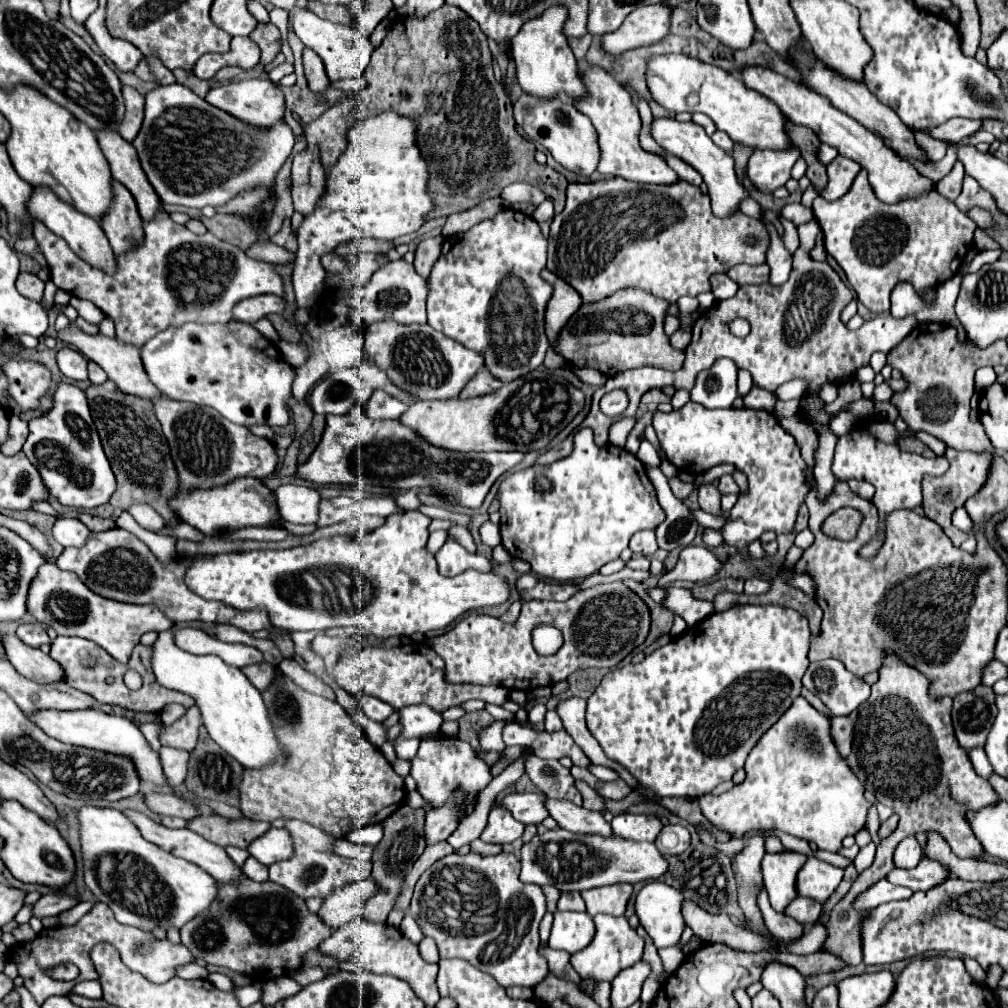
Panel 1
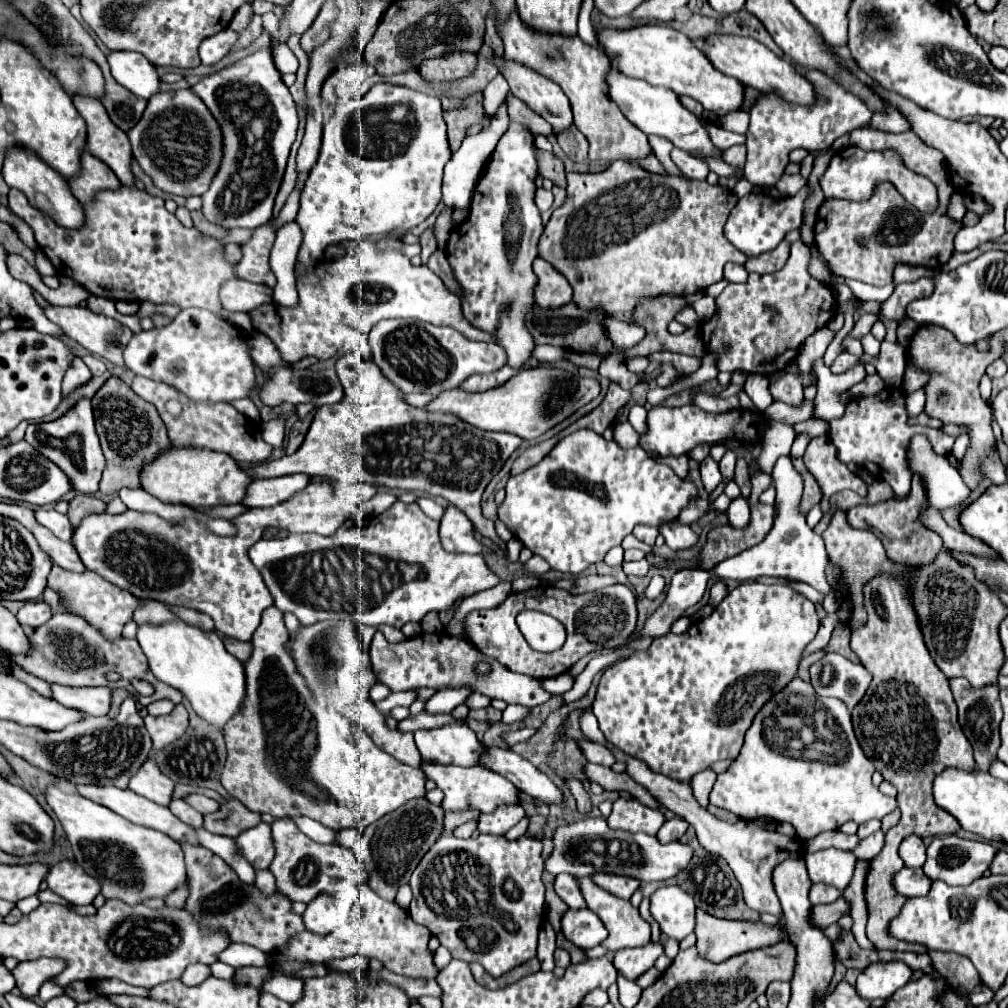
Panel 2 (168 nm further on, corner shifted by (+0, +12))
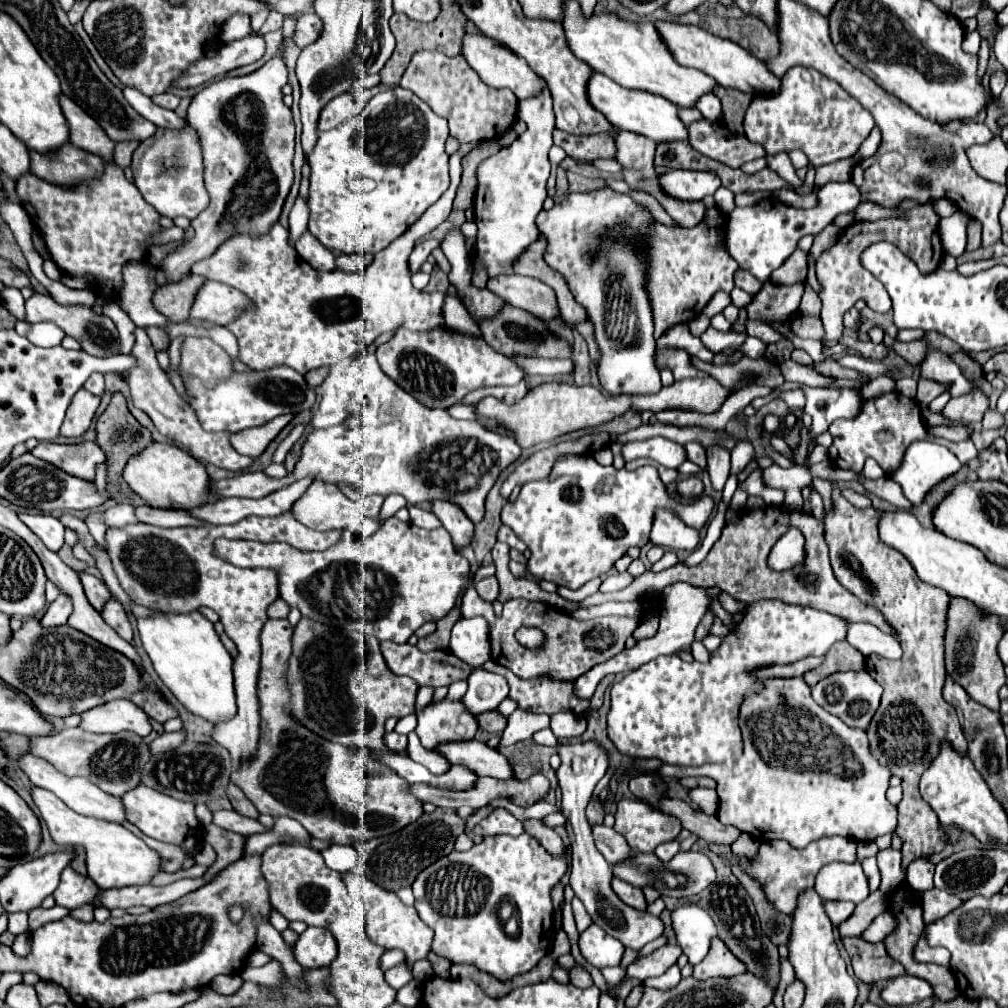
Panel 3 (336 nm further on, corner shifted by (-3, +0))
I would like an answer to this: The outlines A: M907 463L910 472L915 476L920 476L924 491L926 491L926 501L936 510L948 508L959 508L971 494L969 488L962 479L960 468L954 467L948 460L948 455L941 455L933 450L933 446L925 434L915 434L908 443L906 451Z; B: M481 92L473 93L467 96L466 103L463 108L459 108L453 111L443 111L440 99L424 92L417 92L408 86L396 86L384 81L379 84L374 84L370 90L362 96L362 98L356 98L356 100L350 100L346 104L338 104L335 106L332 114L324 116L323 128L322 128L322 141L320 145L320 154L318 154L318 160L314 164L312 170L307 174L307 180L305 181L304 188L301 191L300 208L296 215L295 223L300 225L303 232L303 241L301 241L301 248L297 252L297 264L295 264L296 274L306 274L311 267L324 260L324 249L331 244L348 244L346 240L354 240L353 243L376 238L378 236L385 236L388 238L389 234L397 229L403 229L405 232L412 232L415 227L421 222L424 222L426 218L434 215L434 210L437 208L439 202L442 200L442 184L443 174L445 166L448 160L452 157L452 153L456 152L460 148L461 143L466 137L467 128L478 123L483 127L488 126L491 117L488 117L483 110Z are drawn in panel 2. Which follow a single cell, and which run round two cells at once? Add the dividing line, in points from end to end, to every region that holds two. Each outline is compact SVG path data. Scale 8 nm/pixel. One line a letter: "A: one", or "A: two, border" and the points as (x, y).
A: one
B: two, border (445, 111), (443, 115), (446, 125), (445, 132), (452, 152)

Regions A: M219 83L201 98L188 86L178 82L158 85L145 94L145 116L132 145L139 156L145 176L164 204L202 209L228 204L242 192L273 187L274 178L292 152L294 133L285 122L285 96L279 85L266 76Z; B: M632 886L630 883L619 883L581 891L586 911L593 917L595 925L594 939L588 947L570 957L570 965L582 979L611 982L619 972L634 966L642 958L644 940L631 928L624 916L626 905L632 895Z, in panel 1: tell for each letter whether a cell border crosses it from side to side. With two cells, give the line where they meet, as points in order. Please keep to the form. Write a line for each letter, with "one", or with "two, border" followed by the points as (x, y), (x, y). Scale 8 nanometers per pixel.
A: two, border (204, 99), (237, 118), (257, 126), (270, 126), (279, 119), (283, 119)
B: two, border (623, 915), (615, 916), (598, 913), (593, 917)

